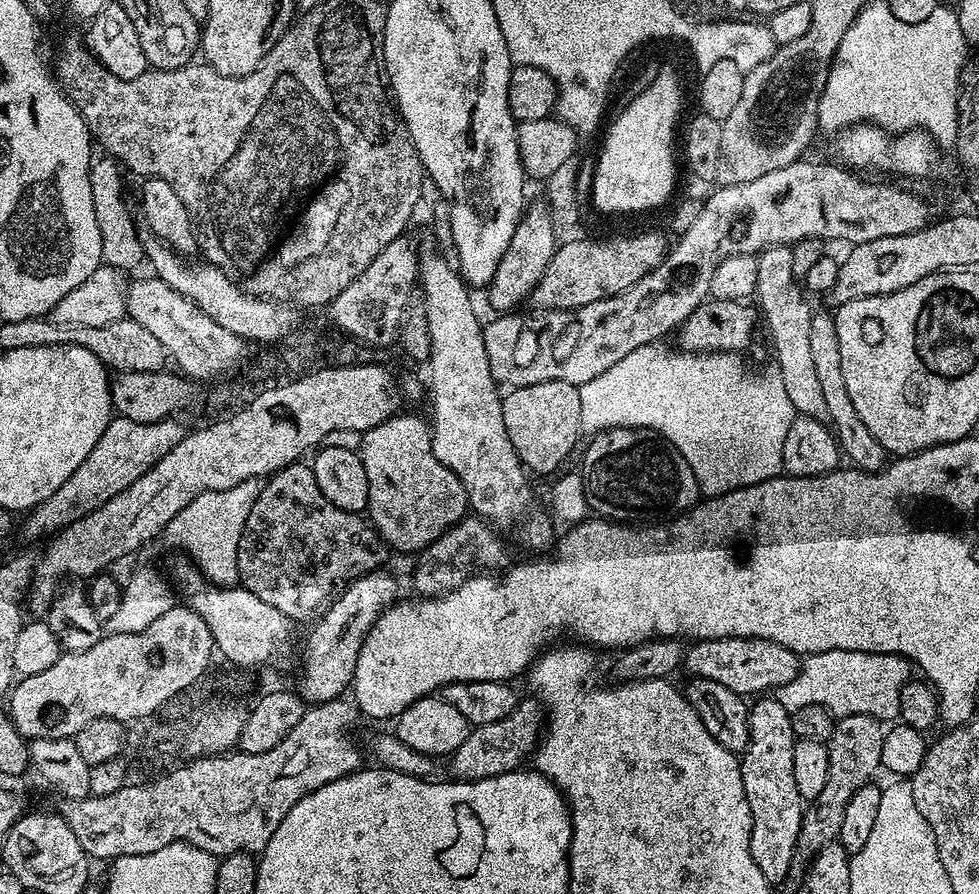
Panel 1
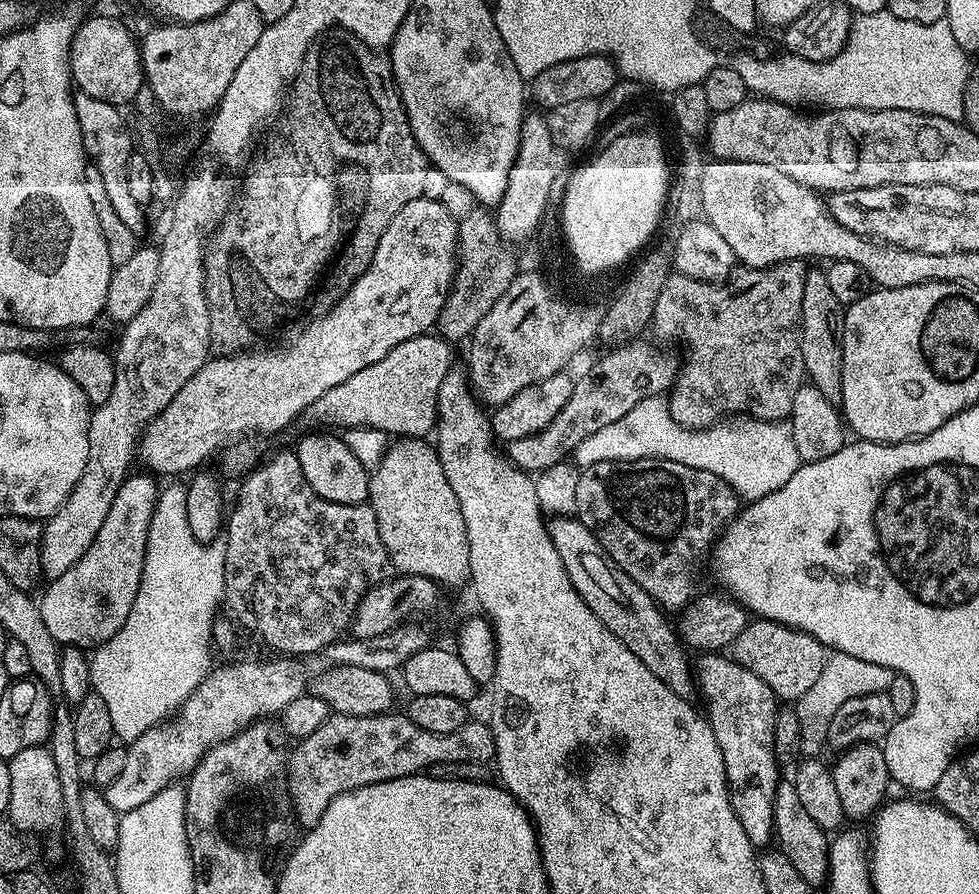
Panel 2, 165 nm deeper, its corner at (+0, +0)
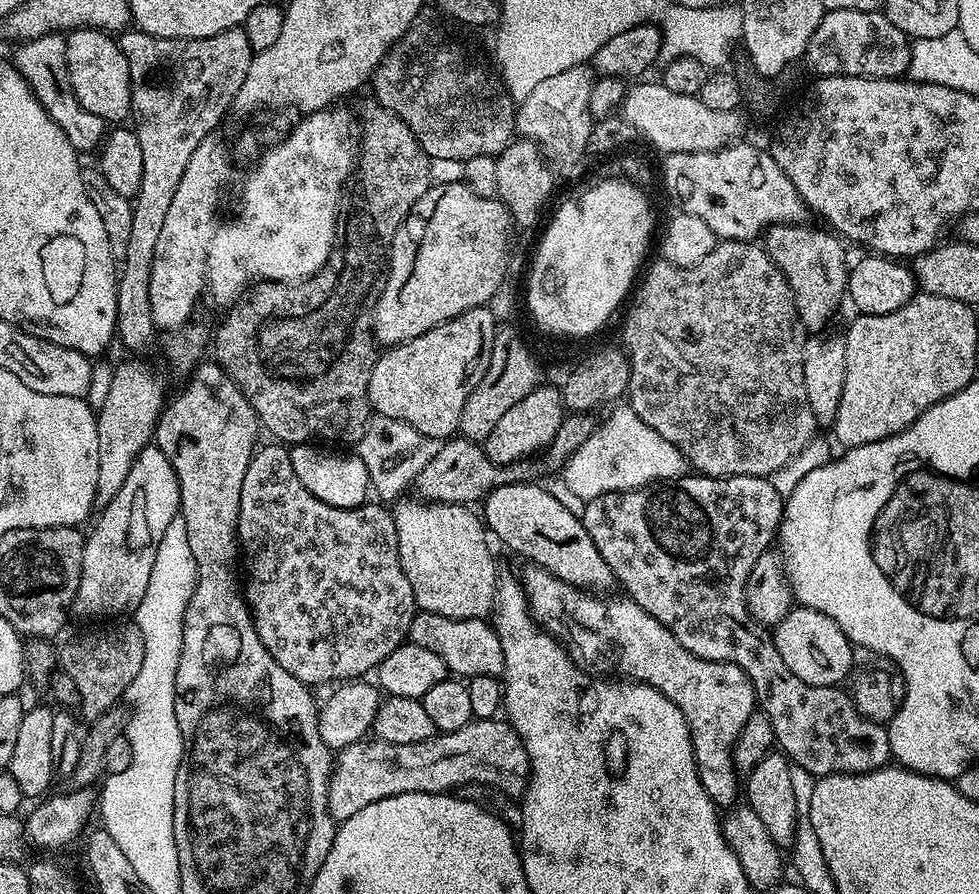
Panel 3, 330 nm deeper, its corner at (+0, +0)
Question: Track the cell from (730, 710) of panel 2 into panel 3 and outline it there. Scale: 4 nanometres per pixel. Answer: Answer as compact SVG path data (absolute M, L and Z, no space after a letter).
M535 566L525 570L522 587L533 620L568 649L579 668L589 674L619 673L629 681L648 684L682 710L682 718L690 726L698 778L702 778L702 786L706 786L706 794L710 794L717 809L731 809L737 803L736 795L742 792L741 781L736 781L732 751L738 734L742 734L742 728L758 708L748 675L733 664L690 654L662 622L646 614L627 595L593 594Z

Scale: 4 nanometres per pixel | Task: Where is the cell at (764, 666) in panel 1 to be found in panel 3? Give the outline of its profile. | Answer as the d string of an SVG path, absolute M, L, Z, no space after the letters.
M794 606L782 622L774 625L772 637L778 646L778 654L782 654L782 662L786 662L786 670L790 670L790 674L798 674L798 678L810 686L840 686L848 675L853 675L854 645L834 618L826 618L826 614L818 610Z

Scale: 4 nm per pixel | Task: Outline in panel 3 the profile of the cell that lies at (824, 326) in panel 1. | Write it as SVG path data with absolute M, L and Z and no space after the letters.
M808 222L776 224L773 228L769 228L762 237L764 251L768 253L768 257L776 263L778 270L782 270L782 274L788 279L788 285L794 294L794 306L798 310L798 318L804 324L805 329L812 334L823 333L827 329L824 327L831 322L832 315L839 310L840 303L845 303L850 267L850 259L848 260L847 254L844 253L845 241L827 227L819 227L811 228Z

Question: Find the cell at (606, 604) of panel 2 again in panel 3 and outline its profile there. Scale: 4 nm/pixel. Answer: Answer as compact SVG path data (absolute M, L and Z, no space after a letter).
M540 482L503 484L484 497L482 507L487 531L495 539L497 536L510 551L525 556L535 567L591 592L606 592L615 587L615 576L606 560L598 554L583 519L562 506L555 491L547 492Z

